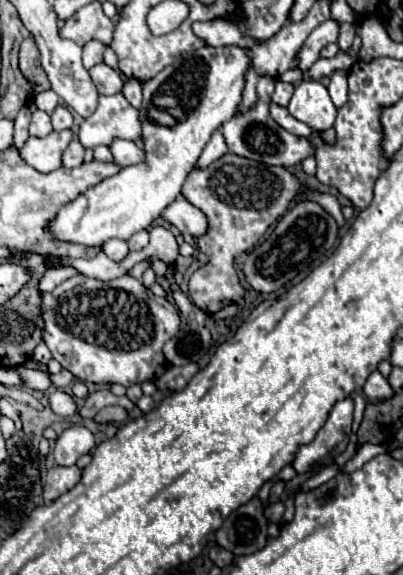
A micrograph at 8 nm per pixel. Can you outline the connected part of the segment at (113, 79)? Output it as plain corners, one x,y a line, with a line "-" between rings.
104,63
94,65
90,69
90,77
96,83
100,95
114,95
114,93
122,91
122,79
120,79
120,75
114,69
110,69
108,65
104,65

